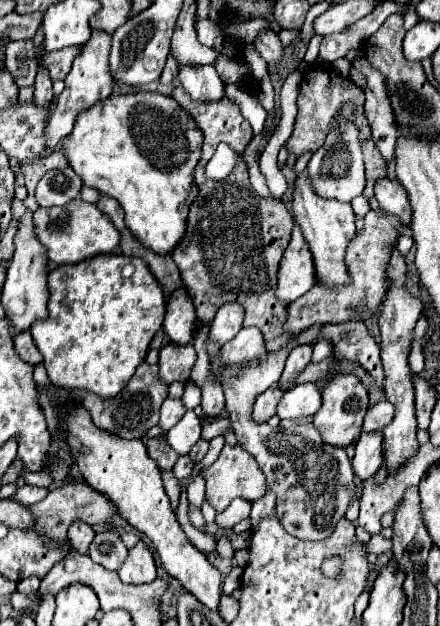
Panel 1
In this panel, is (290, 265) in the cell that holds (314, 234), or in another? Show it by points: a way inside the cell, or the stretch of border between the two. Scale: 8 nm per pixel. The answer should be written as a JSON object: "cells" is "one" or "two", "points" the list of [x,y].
{"cells":"two","points":[[295,224],[300,226],[304,239],[306,239],[310,246],[319,282]]}

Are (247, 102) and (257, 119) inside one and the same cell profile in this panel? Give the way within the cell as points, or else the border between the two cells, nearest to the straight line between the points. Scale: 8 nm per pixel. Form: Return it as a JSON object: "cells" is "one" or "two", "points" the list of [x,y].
{"cells":"one","points":[[251,111]]}

